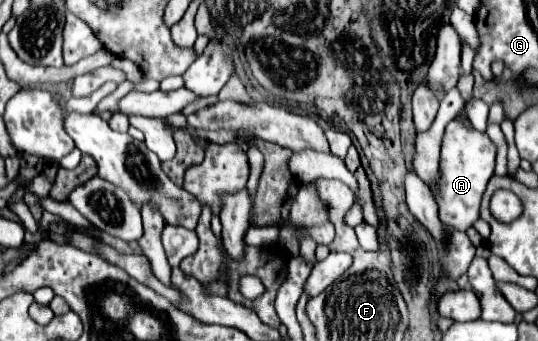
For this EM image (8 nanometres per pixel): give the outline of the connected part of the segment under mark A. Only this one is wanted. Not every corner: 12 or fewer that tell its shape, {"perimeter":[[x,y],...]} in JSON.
{"perimeter":[[460,117],[446,125],[436,195],[442,223],[480,217],[496,145]]}

